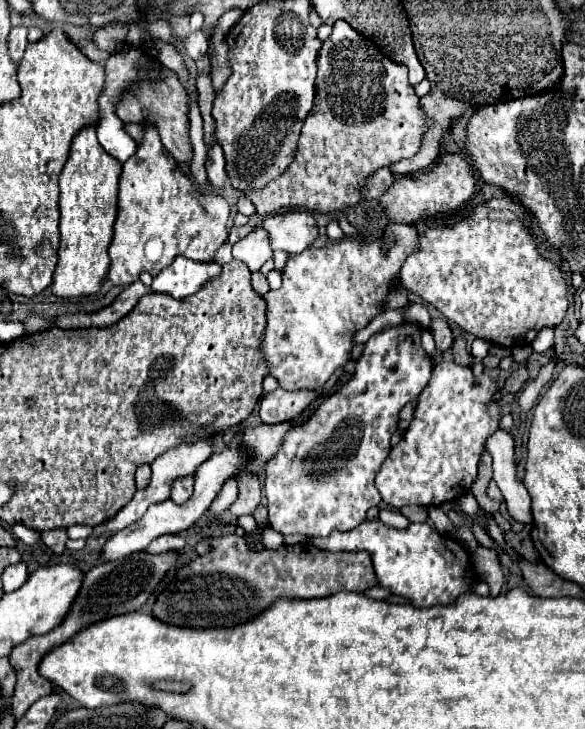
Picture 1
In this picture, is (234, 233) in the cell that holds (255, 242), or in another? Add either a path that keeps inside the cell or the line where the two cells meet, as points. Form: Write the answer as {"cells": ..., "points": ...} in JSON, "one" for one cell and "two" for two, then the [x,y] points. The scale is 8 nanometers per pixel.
{"cells":"two","points":[[232,245],[235,245],[237,242],[239,242],[239,240],[242,240],[243,238],[245,238],[245,236],[248,236],[258,226]]}

